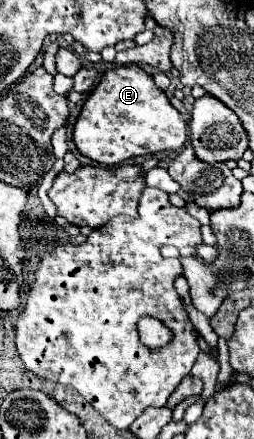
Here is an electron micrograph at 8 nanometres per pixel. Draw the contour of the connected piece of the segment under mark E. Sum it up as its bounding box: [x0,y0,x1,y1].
[73,66,187,166]

